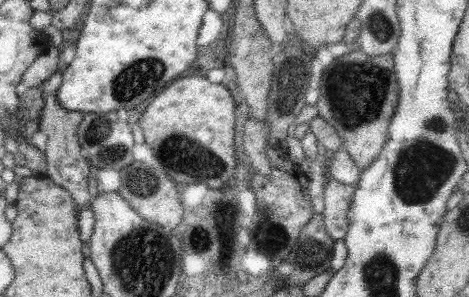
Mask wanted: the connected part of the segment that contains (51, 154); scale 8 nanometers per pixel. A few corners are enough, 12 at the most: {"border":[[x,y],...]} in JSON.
{"border":[[55,92],[44,100],[47,174],[90,205],[89,162],[81,156],[81,111]]}

